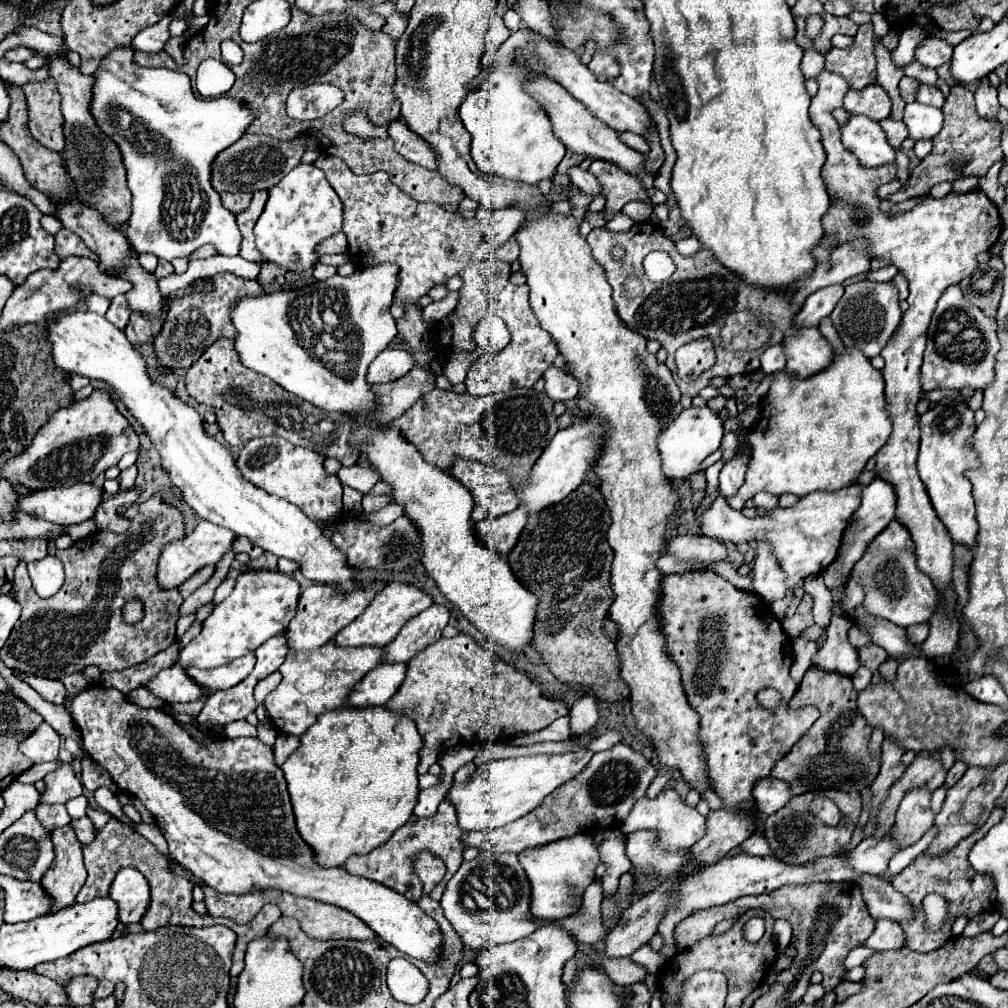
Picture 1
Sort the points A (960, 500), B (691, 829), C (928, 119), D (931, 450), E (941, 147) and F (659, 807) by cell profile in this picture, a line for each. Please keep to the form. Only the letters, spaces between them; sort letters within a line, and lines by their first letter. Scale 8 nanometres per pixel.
A D
B F
C
E

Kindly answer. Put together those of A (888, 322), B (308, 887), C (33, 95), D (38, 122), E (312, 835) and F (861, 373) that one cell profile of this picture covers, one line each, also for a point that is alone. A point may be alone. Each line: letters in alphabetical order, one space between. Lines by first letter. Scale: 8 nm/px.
A
B
C D
E
F

